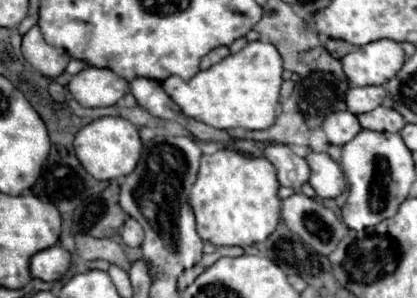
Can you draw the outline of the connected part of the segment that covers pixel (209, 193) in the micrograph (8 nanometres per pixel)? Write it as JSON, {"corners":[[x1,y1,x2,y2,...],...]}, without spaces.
{"corners":[[228,147,216,151,214,155,202,155,198,181,194,183,190,195,198,235,216,247,248,247,266,241,280,221,278,187,276,169,264,157,246,157]]}

